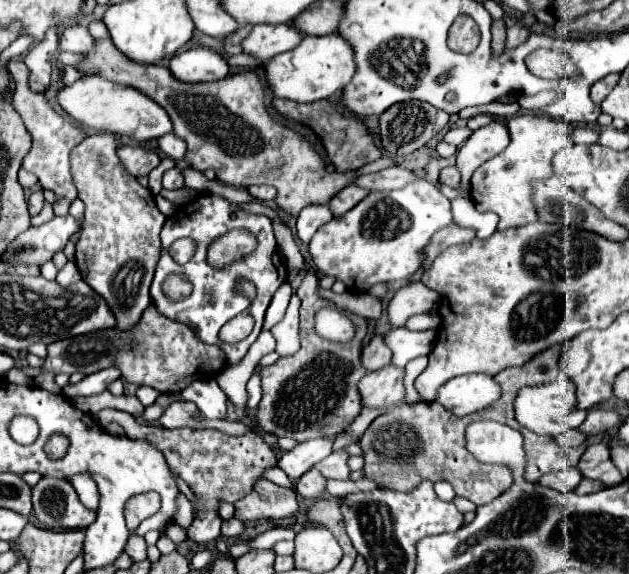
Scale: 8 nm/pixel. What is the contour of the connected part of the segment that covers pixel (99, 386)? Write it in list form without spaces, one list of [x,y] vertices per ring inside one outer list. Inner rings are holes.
[[[106,368],[96,374],[84,376],[84,380],[80,380],[78,384],[68,384],[62,389],[62,392],[69,398],[94,396],[94,394],[104,392],[110,386],[110,382],[114,382],[118,378],[120,378],[118,368]]]

